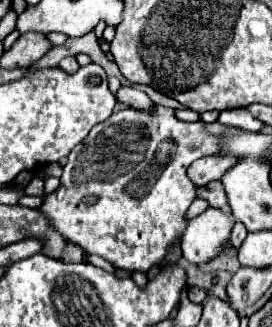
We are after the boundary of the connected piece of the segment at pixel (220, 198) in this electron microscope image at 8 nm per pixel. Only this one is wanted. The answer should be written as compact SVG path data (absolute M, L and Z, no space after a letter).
M214 180L212 184L206 184L204 188L196 188L196 196L206 200L214 208L228 208L228 198L226 198L222 182Z

